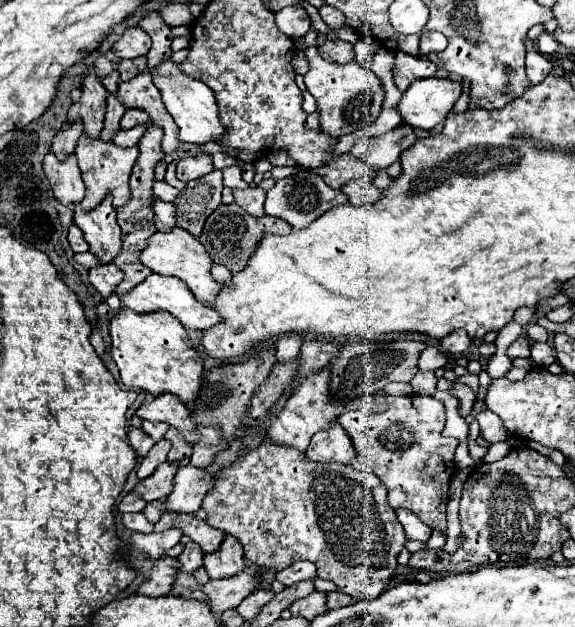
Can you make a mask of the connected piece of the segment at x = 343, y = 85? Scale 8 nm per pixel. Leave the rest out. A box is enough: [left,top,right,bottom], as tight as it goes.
[304,51,384,137]

